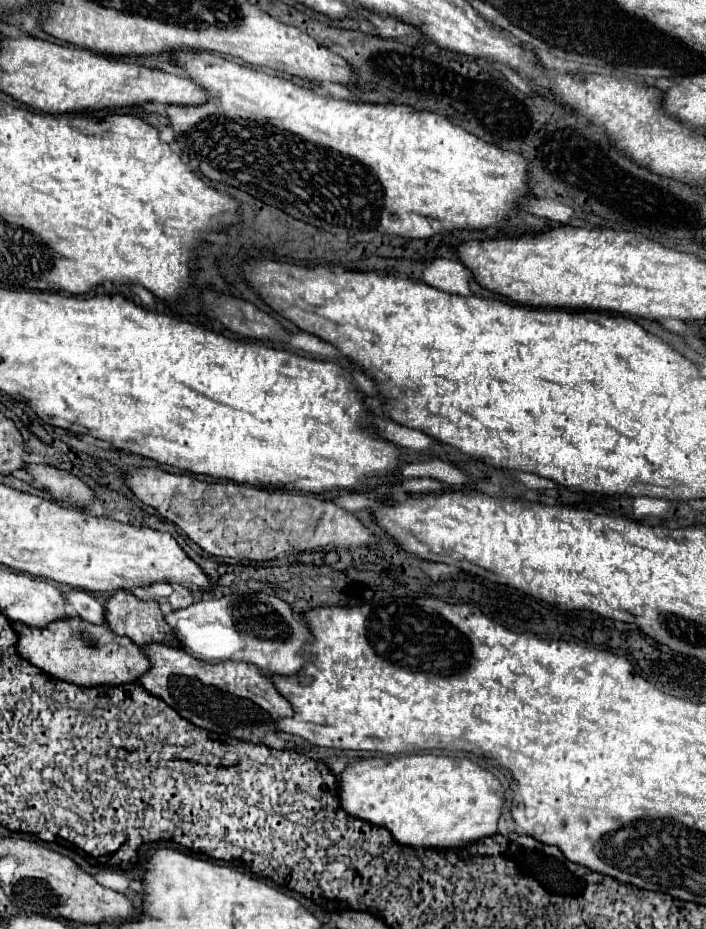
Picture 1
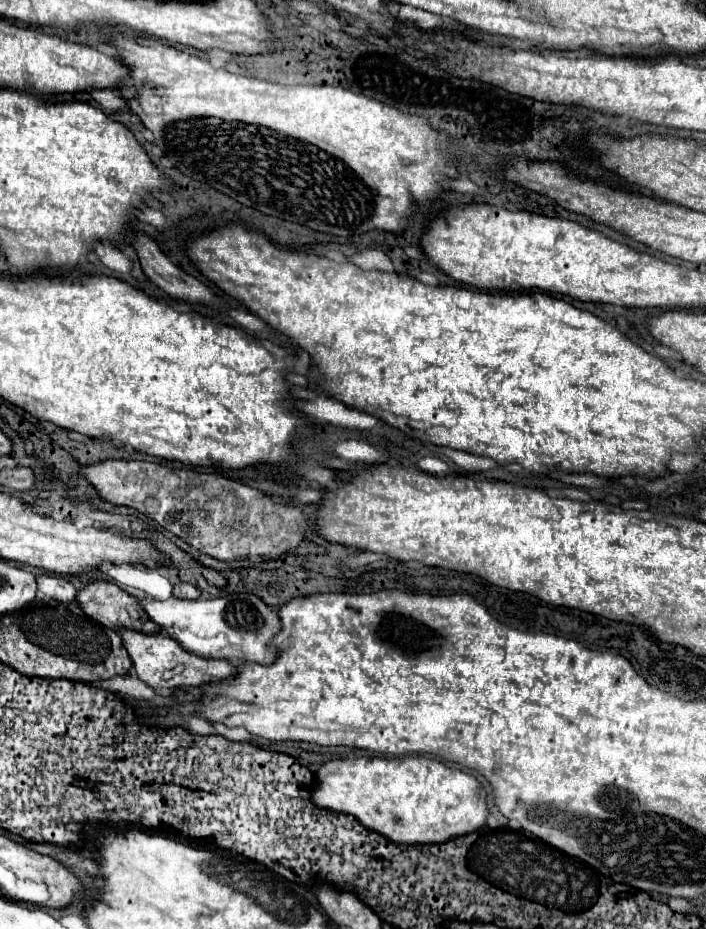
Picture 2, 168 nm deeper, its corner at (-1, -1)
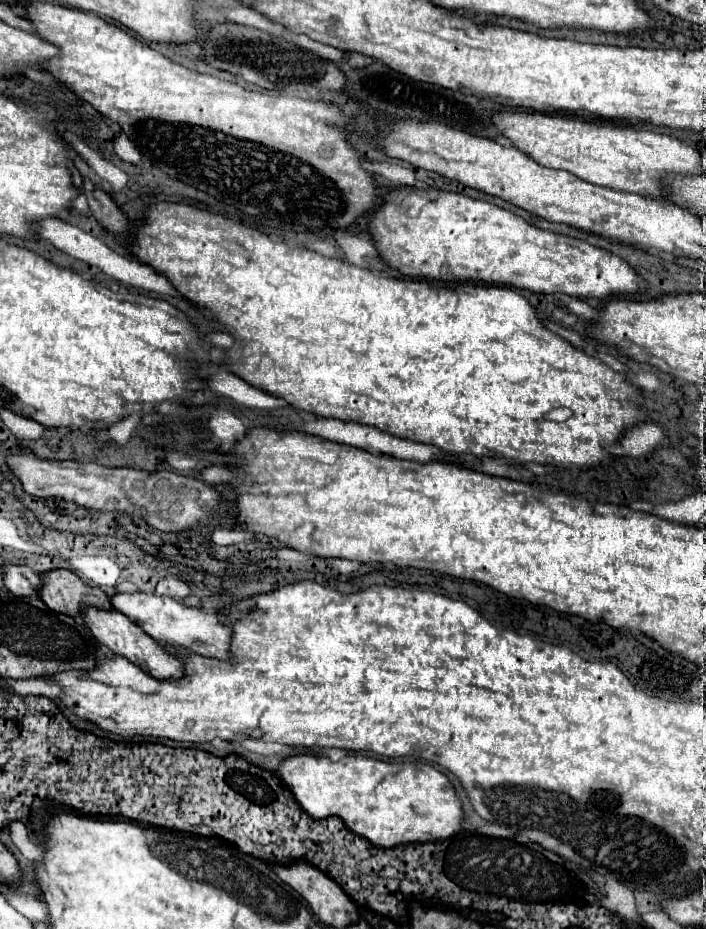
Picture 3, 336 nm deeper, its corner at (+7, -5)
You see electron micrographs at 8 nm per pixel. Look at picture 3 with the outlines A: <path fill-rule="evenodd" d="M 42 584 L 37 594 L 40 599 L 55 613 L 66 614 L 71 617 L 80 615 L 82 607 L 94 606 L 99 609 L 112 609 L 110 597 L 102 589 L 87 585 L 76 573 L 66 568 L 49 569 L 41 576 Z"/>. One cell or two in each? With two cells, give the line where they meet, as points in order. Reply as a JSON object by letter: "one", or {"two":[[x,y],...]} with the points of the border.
{"A":"one"}

